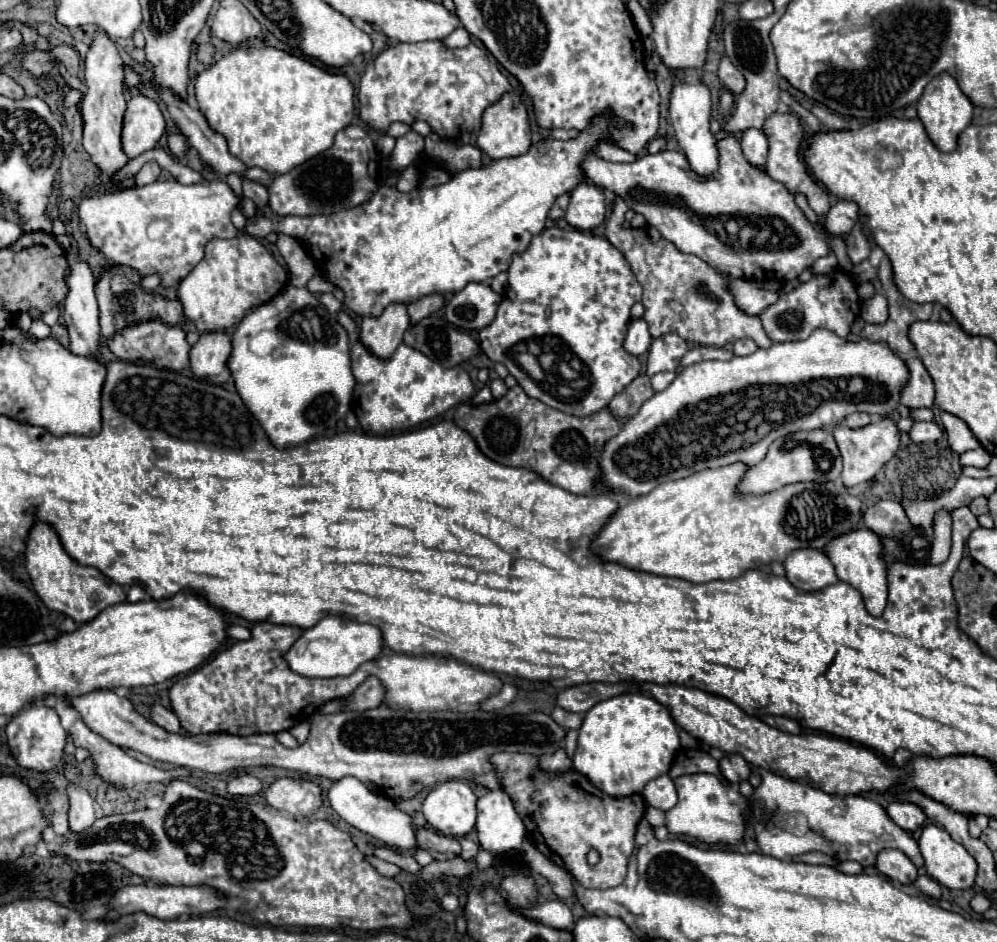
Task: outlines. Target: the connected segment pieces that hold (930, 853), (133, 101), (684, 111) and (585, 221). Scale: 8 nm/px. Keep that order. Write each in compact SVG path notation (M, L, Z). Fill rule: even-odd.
M926 824L918 838L928 874L950 890L970 890L978 874L976 860L936 824Z
M140 92L128 100L124 130L122 130L122 148L128 158L136 158L146 150L152 150L160 136L166 130L166 120L160 104Z
M678 82L670 92L670 120L674 126L674 136L686 154L692 170L700 176L710 176L718 168L718 150L716 138L710 134L710 112L712 112L712 94L708 84L698 82Z
M582 182L570 192L570 204L566 209L566 221L576 230L589 231L604 222L606 200L602 188Z

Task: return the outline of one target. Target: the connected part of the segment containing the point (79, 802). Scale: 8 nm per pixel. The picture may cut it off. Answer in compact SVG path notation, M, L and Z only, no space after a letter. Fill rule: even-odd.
M68 786L68 798L70 798L70 810L68 810L68 822L70 830L86 830L86 826L92 826L96 820L94 814L94 800L86 790L78 790L76 786Z

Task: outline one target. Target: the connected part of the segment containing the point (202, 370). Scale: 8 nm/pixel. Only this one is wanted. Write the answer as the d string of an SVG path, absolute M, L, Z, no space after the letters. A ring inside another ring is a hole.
M214 332L202 334L200 340L190 350L190 368L198 378L206 378L214 384L224 384L230 380L230 368L226 362L230 360L230 334Z

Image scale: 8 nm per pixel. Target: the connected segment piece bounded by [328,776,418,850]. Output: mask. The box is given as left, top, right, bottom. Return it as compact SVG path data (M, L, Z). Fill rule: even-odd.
M342 778L338 780L330 790L328 790L328 800L330 806L338 812L338 816L342 820L346 820L348 824L356 826L358 830L374 836L376 840L384 842L390 848L402 848L402 850L412 850L418 848L416 844L416 828L412 824L412 816L398 810L396 804L388 798L382 798L378 794L374 794L372 790L368 790L366 786L362 786L362 782L358 782L358 778Z

